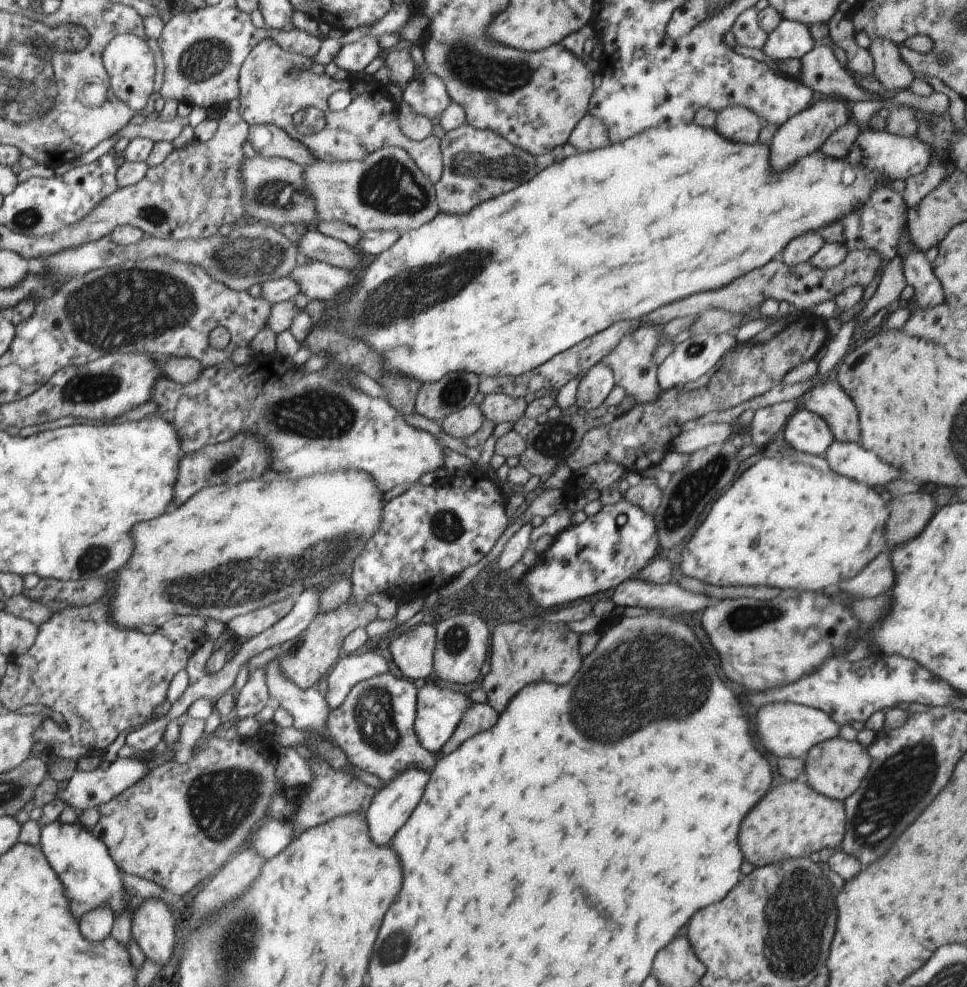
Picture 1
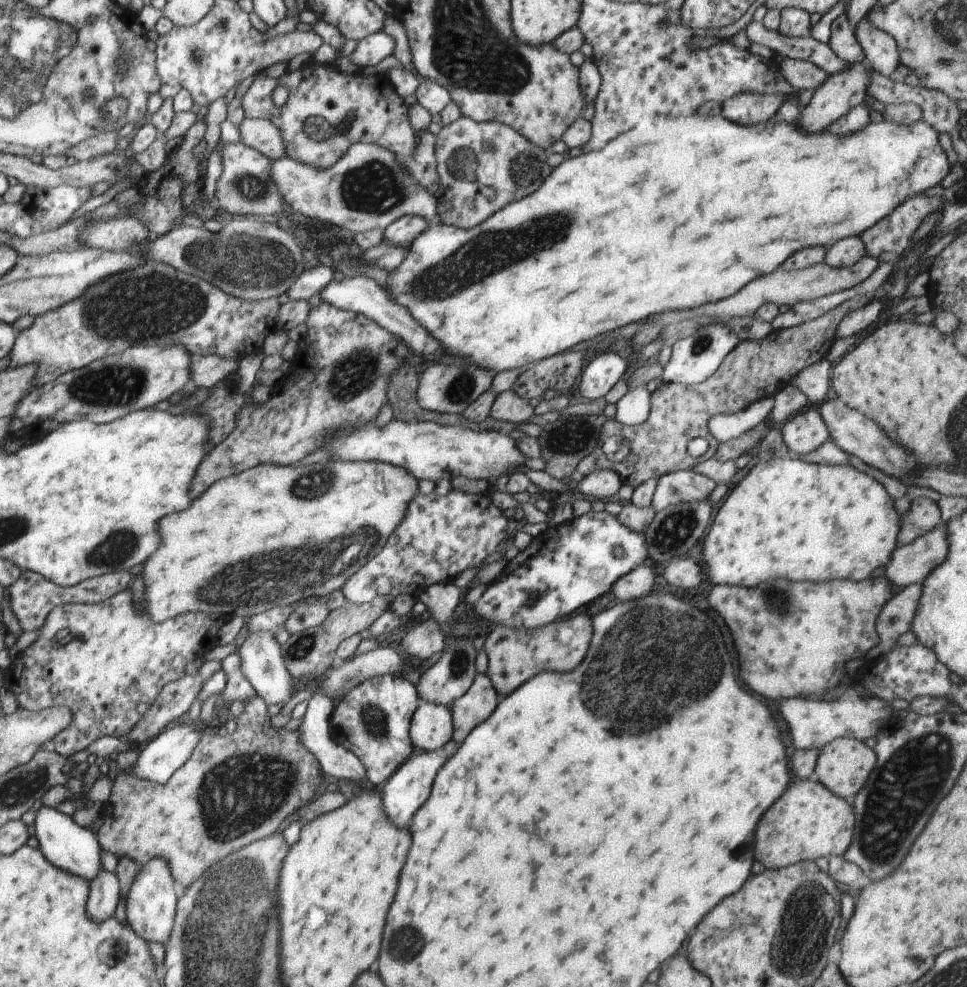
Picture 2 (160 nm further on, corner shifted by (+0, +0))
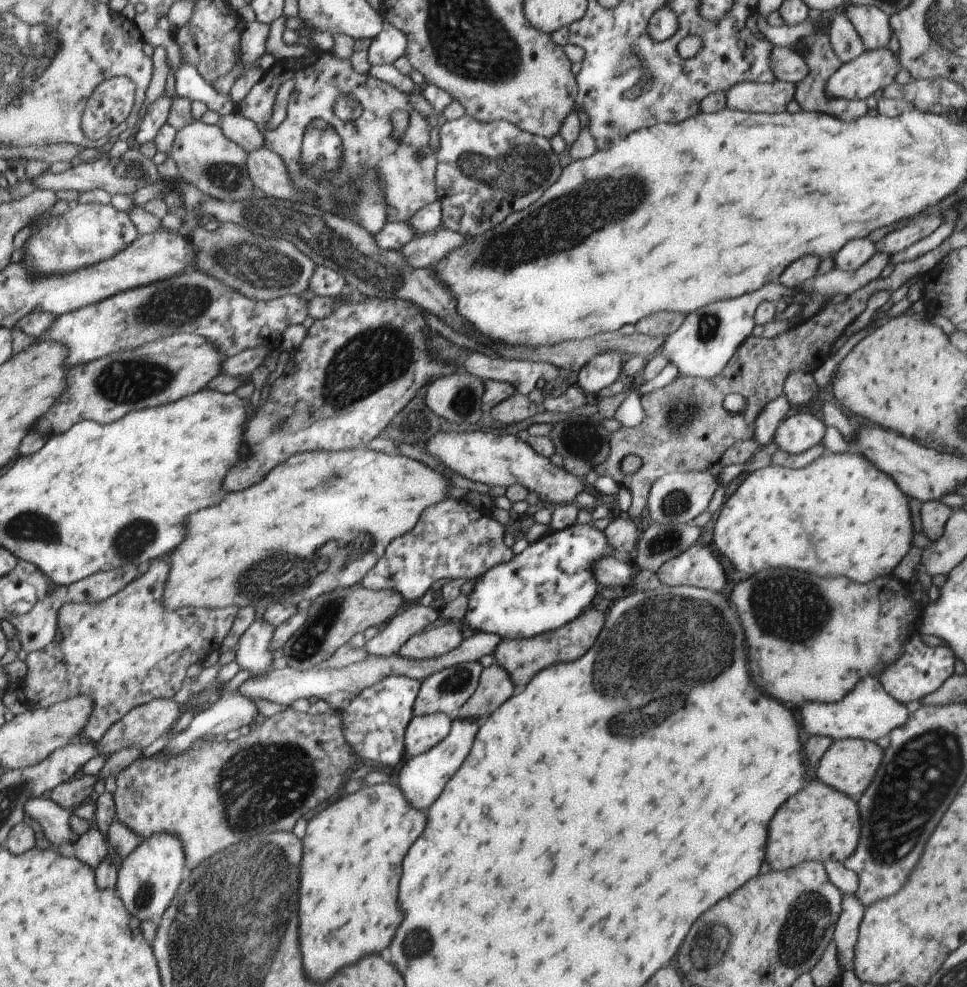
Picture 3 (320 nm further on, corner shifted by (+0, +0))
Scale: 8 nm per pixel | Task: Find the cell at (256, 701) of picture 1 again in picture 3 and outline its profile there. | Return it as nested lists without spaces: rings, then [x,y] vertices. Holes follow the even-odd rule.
[[[292,709],[276,712],[266,718],[263,724],[250,726],[246,736],[234,741],[204,738],[196,740],[190,750],[176,758],[164,758],[157,753],[150,758],[134,760],[128,768],[116,774],[116,820],[130,828],[141,841],[156,834],[172,834],[180,838],[184,848],[186,870],[191,871],[212,854],[256,834],[292,831],[296,822],[310,810],[316,810],[346,782],[350,768],[363,764],[356,758],[352,746],[348,746],[342,730],[342,713],[330,710],[325,714],[312,716]],[[242,802],[242,816],[232,810]]]

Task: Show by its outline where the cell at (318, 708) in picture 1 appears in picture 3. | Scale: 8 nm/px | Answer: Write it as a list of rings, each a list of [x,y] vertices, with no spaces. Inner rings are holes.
[[[254,620],[236,646],[236,664],[240,670],[248,670],[252,678],[270,674],[273,669],[273,651],[270,640],[275,628],[266,620]]]

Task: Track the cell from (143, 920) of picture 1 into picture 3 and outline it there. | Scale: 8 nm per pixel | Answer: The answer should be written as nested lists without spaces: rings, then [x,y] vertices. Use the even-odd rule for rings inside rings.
[[[166,832],[156,834],[155,837],[141,841],[138,848],[121,861],[122,866],[117,872],[116,887],[124,907],[140,922],[150,920],[156,925],[160,924],[162,914],[171,906],[187,873],[184,848],[180,838]]]

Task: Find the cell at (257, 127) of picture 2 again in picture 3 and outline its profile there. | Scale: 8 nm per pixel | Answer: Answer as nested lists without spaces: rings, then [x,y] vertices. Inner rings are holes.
[[[238,112],[221,118],[219,126],[226,138],[242,146],[248,153],[264,147],[265,139],[262,129]]]

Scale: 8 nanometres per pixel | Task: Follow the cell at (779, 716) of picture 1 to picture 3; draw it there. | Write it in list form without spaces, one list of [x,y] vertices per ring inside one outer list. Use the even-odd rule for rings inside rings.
[[[864,676],[862,680],[838,702],[804,702],[802,704],[802,724],[804,731],[810,736],[828,736],[836,741],[838,739],[865,739],[878,741],[889,735],[892,730],[902,726],[908,721],[909,712],[905,705],[897,702],[882,687],[878,678]]]

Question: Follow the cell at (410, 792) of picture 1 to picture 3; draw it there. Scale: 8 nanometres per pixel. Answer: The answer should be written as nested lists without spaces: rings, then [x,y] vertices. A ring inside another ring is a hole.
[[[457,717],[452,722],[448,736],[446,736],[442,742],[436,744],[435,748],[419,756],[405,758],[406,762],[402,770],[400,770],[398,777],[398,788],[400,788],[400,792],[404,794],[404,798],[406,798],[406,802],[408,802],[412,808],[416,808],[416,810],[420,810],[420,812],[428,812],[428,806],[442,794],[446,782],[456,774],[456,770],[460,768],[460,764],[462,764],[464,758],[468,756],[480,723],[480,721],[476,722],[476,720],[468,720],[468,722],[466,722],[464,718]]]

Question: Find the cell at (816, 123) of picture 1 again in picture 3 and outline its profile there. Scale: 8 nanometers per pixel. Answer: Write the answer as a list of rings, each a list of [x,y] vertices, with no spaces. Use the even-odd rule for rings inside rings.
[[[890,48],[865,51],[855,60],[842,63],[828,78],[826,94],[844,100],[866,100],[892,84],[899,71],[899,58]]]

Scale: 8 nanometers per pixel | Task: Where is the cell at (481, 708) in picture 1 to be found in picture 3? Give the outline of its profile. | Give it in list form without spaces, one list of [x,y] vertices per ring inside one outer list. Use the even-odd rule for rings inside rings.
[[[495,662],[490,668],[483,668],[476,691],[458,710],[457,717],[464,718],[466,722],[482,722],[504,705],[515,692],[517,689],[510,682],[506,670]]]

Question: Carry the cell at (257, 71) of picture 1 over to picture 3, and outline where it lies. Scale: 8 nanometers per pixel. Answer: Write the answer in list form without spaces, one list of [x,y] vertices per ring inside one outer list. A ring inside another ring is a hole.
[[[315,53],[312,56],[317,56],[316,60],[304,64],[304,70],[298,68],[298,64],[294,64],[294,68],[289,70],[282,68],[282,64],[272,65],[264,72],[263,78],[257,84],[254,84],[246,98],[236,106],[236,112],[244,118],[252,120],[262,129],[265,139],[264,147],[276,152],[284,160],[292,182],[300,182],[302,190],[312,190],[316,194],[316,207],[314,208],[335,214],[336,204],[332,200],[334,191],[338,187],[349,184],[351,178],[360,174],[364,168],[374,168],[378,172],[378,178],[380,178],[380,184],[382,184],[382,190],[384,190],[384,200],[388,202],[386,214],[388,214],[389,222],[406,222],[418,210],[439,201],[435,184],[436,153],[430,146],[431,126],[426,119],[412,109],[408,95],[394,88],[392,84],[372,78],[369,73],[359,74],[355,72],[349,59],[336,58],[334,54],[329,53],[321,56]],[[289,79],[295,79],[297,83],[289,98],[286,119],[278,128],[268,130],[266,124],[272,118],[277,92],[282,84]],[[351,93],[362,106],[362,114],[356,120],[344,122],[336,114],[332,114],[332,110],[334,110],[334,102],[340,94]],[[396,110],[402,110],[410,115],[408,128],[402,134],[401,140],[392,138],[392,118],[390,116]]]

